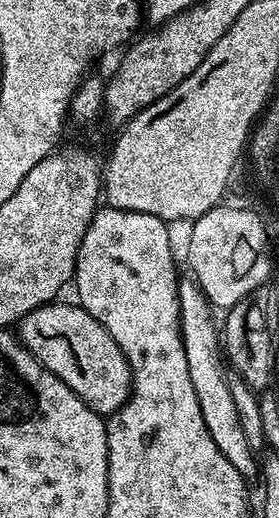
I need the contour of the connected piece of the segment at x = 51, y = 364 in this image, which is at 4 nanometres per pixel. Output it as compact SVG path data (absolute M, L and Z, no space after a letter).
M51 303L28 311L16 326L16 336L56 379L60 379L92 411L103 415L118 412L130 398L130 368L124 351L102 325L77 303Z

